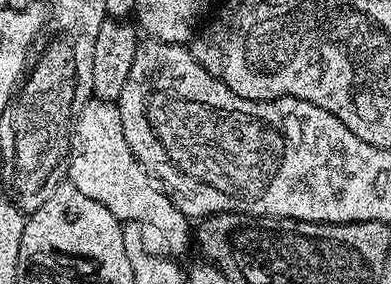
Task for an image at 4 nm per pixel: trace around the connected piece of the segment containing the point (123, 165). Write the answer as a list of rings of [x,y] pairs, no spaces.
[[[88,99],[83,108],[75,114],[71,126],[71,151],[65,162],[66,180],[77,191],[89,195],[89,199],[97,199],[101,207],[109,207],[113,215],[121,223],[135,221],[141,227],[143,246],[153,255],[182,258],[182,253],[193,245],[193,225],[184,213],[176,207],[174,201],[156,182],[143,164],[133,155],[129,143],[125,143],[125,131],[121,127],[121,111],[114,101],[96,101]]]

